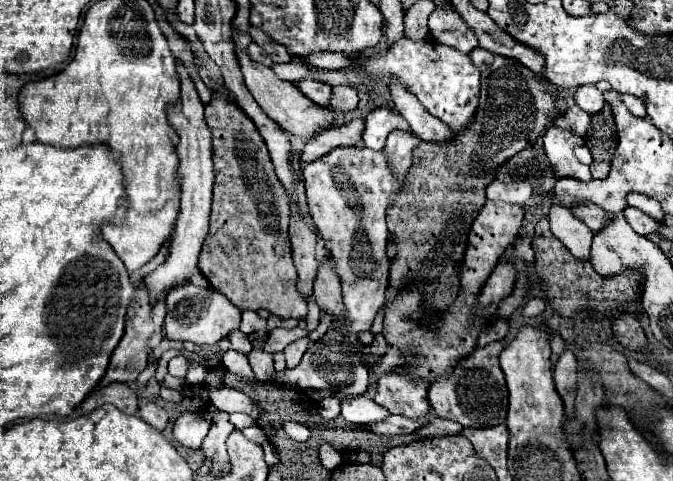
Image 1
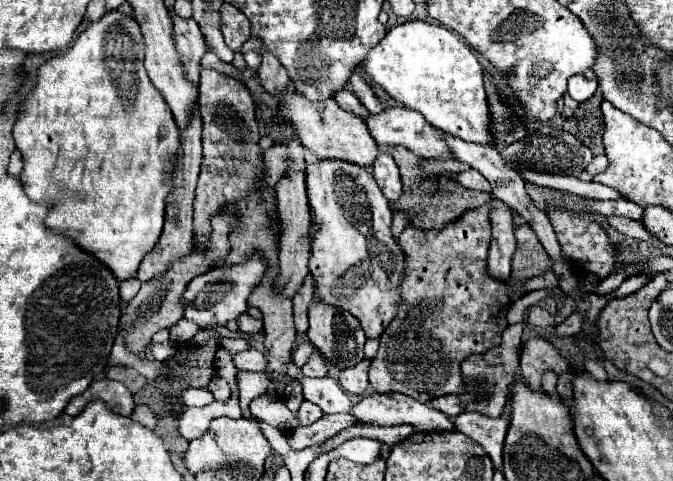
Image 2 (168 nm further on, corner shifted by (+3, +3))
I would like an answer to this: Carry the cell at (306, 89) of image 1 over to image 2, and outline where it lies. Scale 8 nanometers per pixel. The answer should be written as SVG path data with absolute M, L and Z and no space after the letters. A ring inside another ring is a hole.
M342 90L342 92L338 92L338 96L334 98L346 112L352 112L352 114L356 114L356 116L360 116L360 118L368 118L370 116L370 112L366 110L366 106L350 92L350 90Z

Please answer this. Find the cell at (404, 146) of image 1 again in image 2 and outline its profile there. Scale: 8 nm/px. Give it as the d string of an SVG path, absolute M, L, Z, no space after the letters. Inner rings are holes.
M382 152L376 158L376 162L372 166L372 174L374 174L382 194L388 198L388 202L396 202L396 198L400 198L400 194L402 194L402 182L400 182L398 166L388 152Z

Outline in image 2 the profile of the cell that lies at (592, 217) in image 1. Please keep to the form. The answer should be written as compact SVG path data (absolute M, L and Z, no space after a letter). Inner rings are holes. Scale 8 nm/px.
M610 216L608 222L610 222L612 228L616 228L618 232L622 232L624 236L630 236L630 238L636 238L636 240L644 240L644 242L654 240L654 236L644 228L642 222L628 220L628 218L618 218L618 216Z

